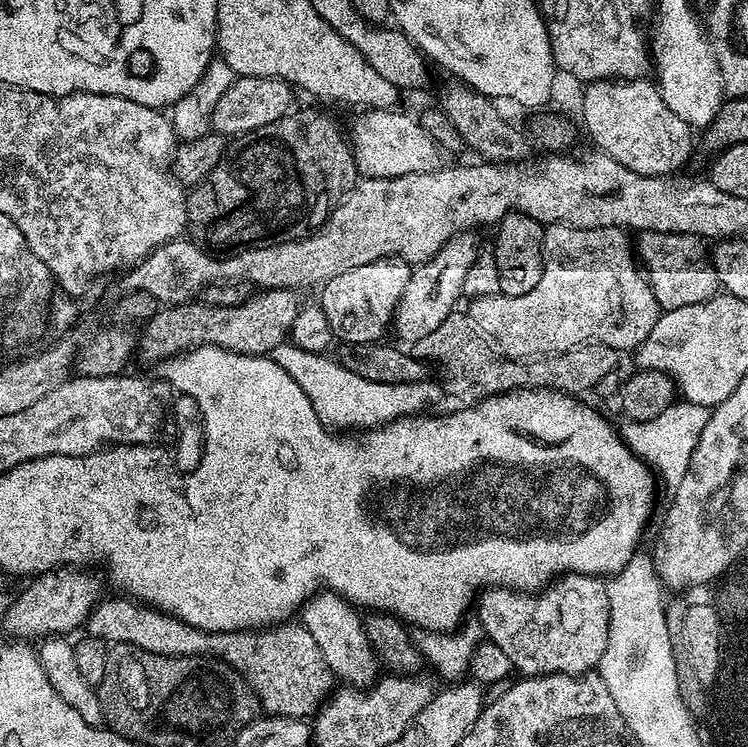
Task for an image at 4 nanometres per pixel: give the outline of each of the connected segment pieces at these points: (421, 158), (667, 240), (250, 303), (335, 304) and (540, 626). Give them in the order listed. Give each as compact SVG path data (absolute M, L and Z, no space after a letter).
M373 108L361 111L361 116L352 124L350 131L350 143L352 153L356 159L356 170L364 178L394 178L395 176L405 176L415 172L435 172L441 167L440 156L442 149L439 144L435 144L426 134L426 130L420 124L419 119L407 116L401 110L389 110L386 108Z
M642 232L638 240L639 263L648 277L648 285L658 306L664 312L705 304L721 291L716 267L712 265L709 249L701 237L691 236L689 232Z
M270 288L260 290L249 300L241 304L232 304L227 308L224 304L200 304L201 302L189 302L186 304L173 304L161 307L143 325L144 333L138 336L138 356L141 356L148 364L153 366L188 352L192 348L200 348L203 344L213 344L219 348L229 348L231 352L246 354L247 356L262 356L270 354L274 349L289 339L292 323L299 315L302 304L296 301L297 293L291 288Z
M399 258L375 260L366 266L354 266L354 270L346 270L334 279L327 281L319 289L318 306L326 314L326 322L330 322L333 337L337 341L345 340L345 345L374 344L385 339L384 331L389 331L392 317L396 315L396 307L406 290L406 282L410 282L412 268Z
M570 572L553 579L547 588L535 593L535 595L530 592L518 592L514 588L489 588L479 597L478 608L479 604L480 613L478 613L478 619L484 627L485 637L487 637L491 643L502 646L502 651L510 657L513 669L525 677L549 676L555 672L558 674L578 676L586 672L591 672L597 667L599 660L602 658L603 651L606 650L608 623L610 622L610 602L608 600L606 582L601 577Z

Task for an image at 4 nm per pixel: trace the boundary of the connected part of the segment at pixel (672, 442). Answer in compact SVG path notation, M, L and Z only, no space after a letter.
M685 400L673 402L664 412L650 421L634 422L625 419L618 428L618 434L623 442L636 456L655 472L655 475L668 486L675 486L685 476L693 457L694 447L698 444L702 430L709 421L711 409L690 403Z

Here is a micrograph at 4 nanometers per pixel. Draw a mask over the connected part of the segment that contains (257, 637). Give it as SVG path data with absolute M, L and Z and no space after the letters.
M116 594L113 600L101 599L92 609L86 621L86 632L89 636L98 636L109 645L133 644L142 650L150 650L150 654L163 656L207 656L224 660L231 668L243 676L256 692L261 709L270 716L289 716L295 720L315 717L320 705L328 699L334 688L334 675L324 664L322 650L310 631L300 622L285 622L270 628L256 630L241 630L239 632L207 632L201 628L190 626L179 620L171 612L162 612L159 608L142 604L124 594Z

